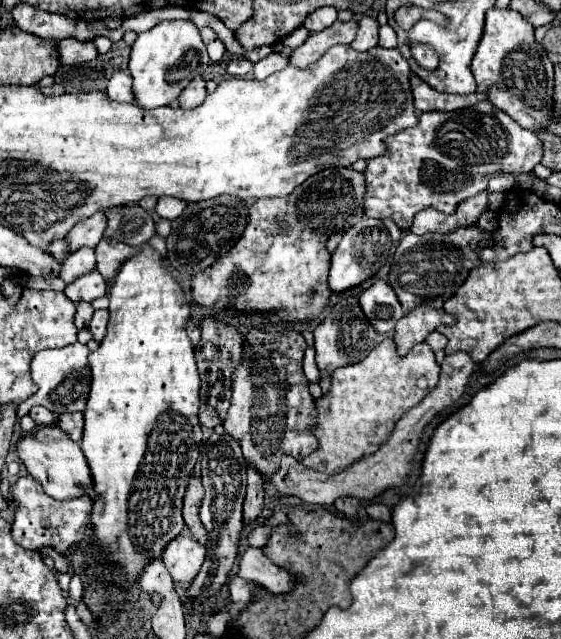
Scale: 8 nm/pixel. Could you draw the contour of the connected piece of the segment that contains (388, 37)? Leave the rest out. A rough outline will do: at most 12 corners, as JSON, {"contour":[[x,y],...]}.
{"contour":[[389,25],[379,27],[379,45],[397,47],[397,35]]}

